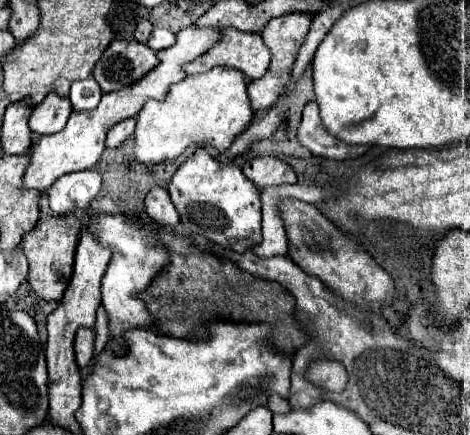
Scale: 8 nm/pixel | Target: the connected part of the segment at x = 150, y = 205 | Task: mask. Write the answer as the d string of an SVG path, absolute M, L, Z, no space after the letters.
M153 186L145 198L145 210L151 220L161 226L175 228L179 224L179 212L175 210L165 186Z

